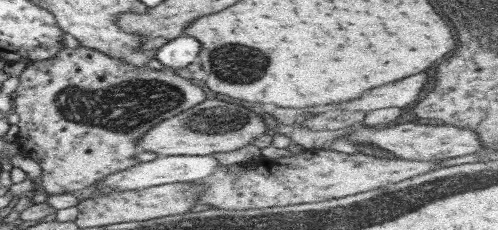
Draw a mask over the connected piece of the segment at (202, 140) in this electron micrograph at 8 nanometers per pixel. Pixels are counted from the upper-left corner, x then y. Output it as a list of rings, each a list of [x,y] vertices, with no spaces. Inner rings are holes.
[[[205,99],[147,130],[135,142],[135,147],[139,151],[154,152],[157,156],[205,156],[243,148],[263,135],[266,128],[263,122],[247,122],[241,130],[229,132],[229,104],[222,100]]]

